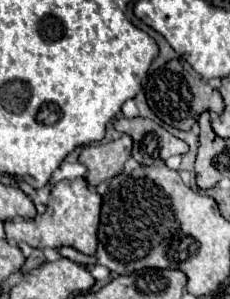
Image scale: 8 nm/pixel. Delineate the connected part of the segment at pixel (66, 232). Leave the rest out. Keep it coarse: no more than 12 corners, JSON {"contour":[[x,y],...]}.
{"contour":[[60,181],[46,213],[16,239],[94,255],[102,197]]}

